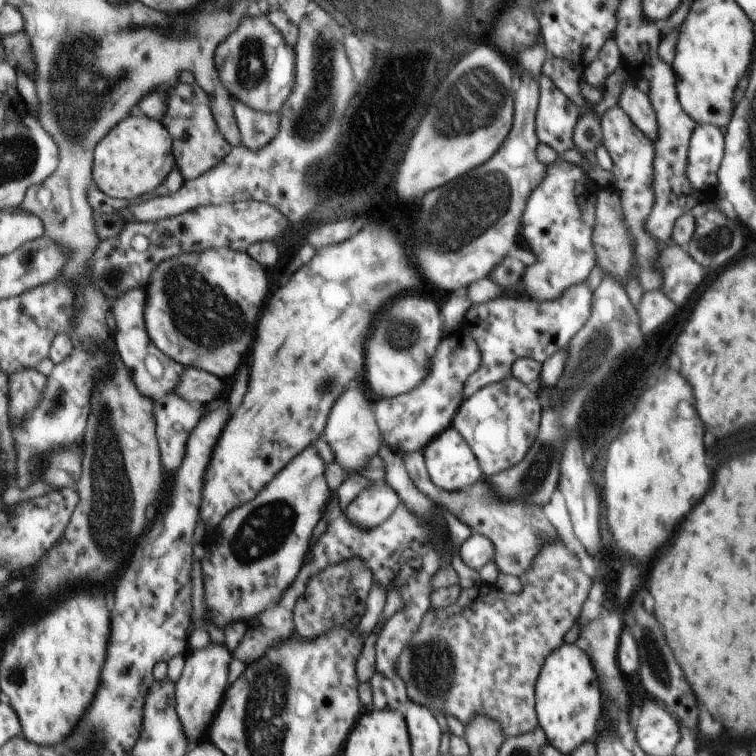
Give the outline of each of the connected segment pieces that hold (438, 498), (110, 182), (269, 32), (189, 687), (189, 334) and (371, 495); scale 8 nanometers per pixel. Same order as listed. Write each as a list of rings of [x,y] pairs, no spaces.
[[[421,451],[403,454],[403,461],[410,480],[430,502],[442,505],[447,512],[469,526],[474,533],[482,534],[492,541],[495,548],[493,561],[498,572],[522,576],[528,568],[532,568],[532,562],[540,554],[542,546],[559,539],[556,528],[546,518],[544,510],[538,504],[528,505],[528,502],[510,502],[498,498],[496,492],[492,490],[492,484],[488,486],[487,475],[482,476],[468,490],[448,492],[438,488],[430,480]]]
[[[146,115],[126,117],[96,145],[96,184],[106,196],[115,199],[130,201],[156,190],[175,167],[170,132],[161,121],[150,119]]]
[[[264,14],[244,17],[240,26],[218,44],[214,64],[229,96],[262,113],[279,113],[294,86],[295,52]]]
[[[212,642],[206,648],[192,650],[190,656],[185,658],[184,669],[176,682],[175,709],[191,745],[206,739],[206,732],[218,713],[221,700],[224,700],[230,660],[230,652],[222,644]]]
[[[219,248],[204,250],[200,254],[180,254],[160,262],[152,270],[145,290],[144,320],[154,346],[186,368],[202,369],[218,378],[226,378],[236,372],[244,352],[256,336],[256,320],[268,294],[268,280],[264,268],[247,252]]]
[[[378,480],[350,502],[345,515],[362,530],[372,530],[388,520],[400,502],[394,489]]]

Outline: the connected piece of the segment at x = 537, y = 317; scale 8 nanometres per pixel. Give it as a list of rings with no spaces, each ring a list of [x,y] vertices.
[[[587,283],[570,286],[556,300],[536,302],[536,300],[520,300],[520,298],[502,297],[492,302],[474,304],[466,312],[466,320],[470,334],[480,348],[482,364],[476,374],[468,377],[462,390],[463,398],[470,398],[481,388],[492,383],[510,378],[510,370],[516,358],[534,358],[536,362],[548,360],[560,348],[566,349],[576,333],[590,318],[593,304],[593,292]]]

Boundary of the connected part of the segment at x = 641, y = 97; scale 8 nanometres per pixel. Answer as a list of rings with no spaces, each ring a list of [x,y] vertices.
[[[623,85],[618,106],[652,142],[658,138],[658,120],[647,93],[638,87]]]

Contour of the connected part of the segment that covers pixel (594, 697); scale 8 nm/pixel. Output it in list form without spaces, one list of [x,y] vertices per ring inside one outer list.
[[[577,642],[564,643],[546,660],[536,680],[535,708],[539,725],[550,745],[570,755],[597,735],[603,713],[602,692],[591,658]]]

